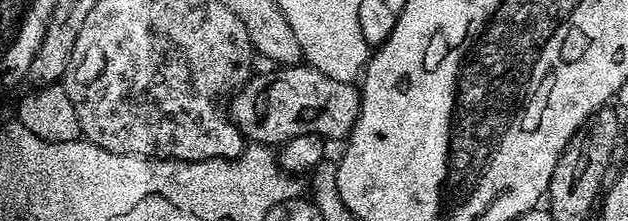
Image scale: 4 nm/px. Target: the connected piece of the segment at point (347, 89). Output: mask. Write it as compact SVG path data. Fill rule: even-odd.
M308 64L284 67L278 72L265 90L243 90L232 97L229 115L242 136L263 146L281 146L308 135L348 139L361 114L362 95L354 83L338 82Z

